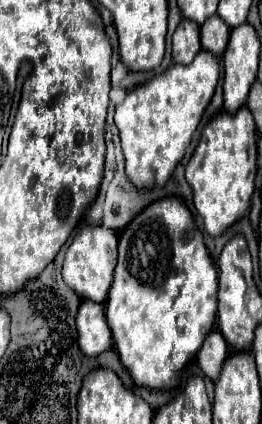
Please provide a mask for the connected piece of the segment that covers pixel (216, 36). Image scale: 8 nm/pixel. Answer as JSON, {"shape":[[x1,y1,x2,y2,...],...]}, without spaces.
{"shape":[[211,16,203,26,201,26,201,44,203,50,211,52,211,54,223,54,227,48,227,40,229,40,229,32,231,28,227,28,227,24,223,24,223,20,219,20,219,16]]}

